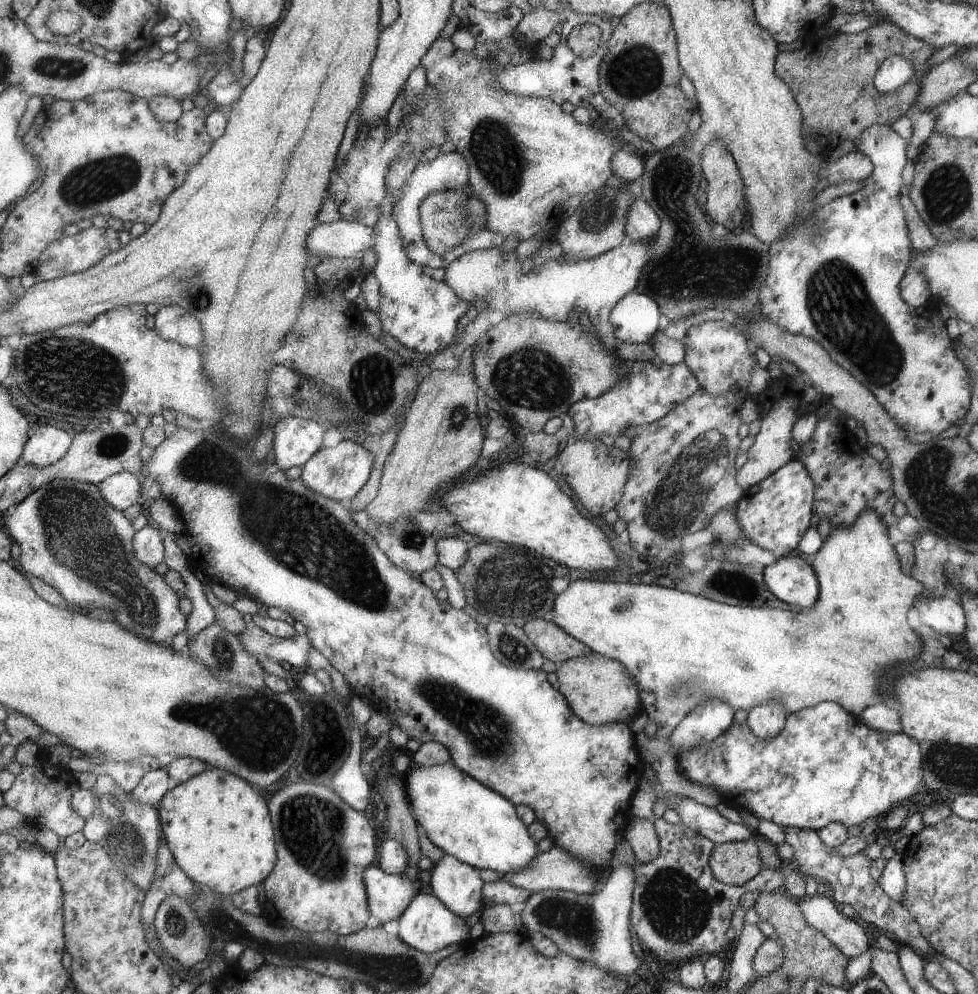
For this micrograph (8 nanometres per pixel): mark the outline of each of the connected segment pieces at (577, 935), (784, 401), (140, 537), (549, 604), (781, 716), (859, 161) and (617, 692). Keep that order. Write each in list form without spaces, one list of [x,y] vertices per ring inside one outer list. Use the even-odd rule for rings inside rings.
[[[622,838],[616,846],[616,853],[612,854],[608,864],[611,866],[610,873],[605,884],[597,891],[580,895],[551,889],[531,892],[532,896],[524,902],[520,917],[527,932],[542,934],[551,939],[558,946],[559,952],[563,951],[574,959],[592,962],[604,971],[625,977],[639,966],[639,959],[633,955],[629,943],[629,938],[633,935],[629,913],[634,887],[631,868],[634,854],[625,839]]]
[[[798,370],[797,376],[793,378],[773,372],[771,382],[755,401],[760,409],[760,427],[754,435],[753,443],[746,450],[745,463],[737,470],[736,483],[742,489],[763,481],[765,477],[795,458],[794,444],[791,440],[792,424],[799,416],[815,412],[821,404],[826,402],[826,398],[819,388]]]
[[[147,524],[136,532],[134,548],[137,558],[145,565],[155,568],[165,560],[165,536],[167,531]]]
[[[472,544],[466,561],[454,570],[455,578],[463,589],[466,604],[479,614],[499,614],[517,618],[513,625],[523,624],[519,618],[527,620],[547,617],[553,610],[553,590],[549,586],[553,574],[545,564],[543,556],[537,556],[529,548],[519,545],[493,546],[493,544]]]
[[[770,702],[751,709],[747,713],[744,723],[757,738],[768,739],[776,737],[781,732],[786,718],[784,707],[779,703]]]
[[[853,149],[843,158],[833,162],[824,163],[816,177],[827,178],[829,185],[835,182],[861,182],[872,171],[872,162],[859,151]]]
[[[592,651],[587,656],[570,658],[560,663],[554,672],[558,689],[574,714],[593,725],[620,722],[626,725],[643,712],[639,690],[628,670],[619,661]]]

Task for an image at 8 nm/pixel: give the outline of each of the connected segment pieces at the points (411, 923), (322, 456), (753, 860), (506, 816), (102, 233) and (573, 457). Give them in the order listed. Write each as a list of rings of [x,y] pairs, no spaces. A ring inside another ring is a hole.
[[[417,893],[396,920],[397,936],[411,948],[424,953],[435,952],[451,943],[461,945],[463,942],[470,940],[469,927],[466,925],[464,918],[453,914],[453,911],[445,907],[444,903],[432,893]]]
[[[345,436],[335,447],[322,447],[314,454],[302,466],[301,479],[309,488],[330,499],[336,501],[352,499],[367,484],[373,472],[374,462],[375,456],[369,450],[365,450],[361,444]]]
[[[752,839],[715,844],[708,865],[717,880],[729,886],[739,886],[753,880],[761,870],[757,845]]]
[[[455,764],[417,766],[404,770],[403,780],[419,829],[445,854],[475,868],[490,868],[503,875],[522,869],[536,856],[537,842],[529,836],[515,806]]]
[[[91,226],[88,229],[79,231],[74,236],[65,234],[60,239],[53,241],[41,254],[36,274],[42,280],[50,281],[68,274],[86,271],[101,262],[111,252],[119,250],[123,246],[119,238],[121,238],[119,231],[115,231],[110,227],[97,228]]]
[[[598,438],[571,440],[558,452],[556,464],[577,500],[593,516],[605,514],[620,501],[622,488],[627,480],[627,452],[605,445]]]

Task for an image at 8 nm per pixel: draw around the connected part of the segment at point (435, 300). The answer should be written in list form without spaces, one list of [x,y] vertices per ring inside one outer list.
[[[393,217],[377,223],[374,228],[378,231],[373,250],[377,254],[377,263],[373,269],[380,284],[379,316],[382,320],[383,332],[391,334],[401,346],[415,350],[421,354],[435,354],[441,349],[455,332],[460,331],[460,325],[470,317],[470,309],[464,300],[461,300],[443,281],[435,281],[430,272],[423,273],[422,266],[414,263],[404,251],[402,240]]]

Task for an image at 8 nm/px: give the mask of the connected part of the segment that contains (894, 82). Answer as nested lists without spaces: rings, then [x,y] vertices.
[[[893,55],[882,62],[873,82],[881,93],[896,91],[910,80],[912,74],[912,63],[901,55]]]

